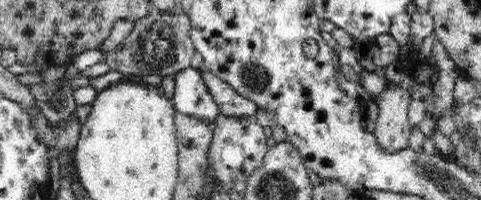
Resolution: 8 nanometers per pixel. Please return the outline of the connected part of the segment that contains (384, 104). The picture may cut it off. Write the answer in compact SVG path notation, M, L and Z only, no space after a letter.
M387 85L372 99L379 106L379 118L374 130L377 145L381 150L393 153L409 147L409 134L412 130L408 121L408 110L412 105L412 95L403 85Z

